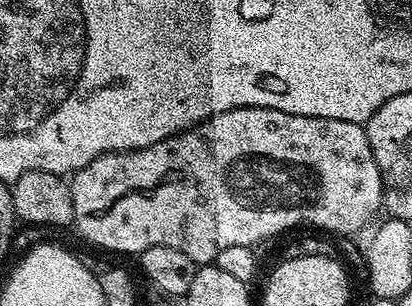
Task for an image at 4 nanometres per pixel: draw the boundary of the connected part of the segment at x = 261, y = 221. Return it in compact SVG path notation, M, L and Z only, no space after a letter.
M235 107L231 111L208 117L206 121L200 121L182 133L176 133L175 136L163 139L146 149L132 149L126 153L103 153L91 163L87 163L87 167L72 174L69 190L73 200L72 224L77 225L78 231L90 241L90 246L110 254L133 255L140 255L147 247L175 247L175 251L183 251L183 255L187 255L187 259L191 259L198 267L216 262L219 251L225 250L226 247L257 247L260 246L260 241L265 241L284 229L293 229L296 225L314 225L317 228L314 230L324 231L326 234L357 233L365 228L368 230L378 220L377 212L382 212L385 203L384 179L381 177L379 164L372 155L364 125L347 123L343 119L291 115L287 111L271 107Z

